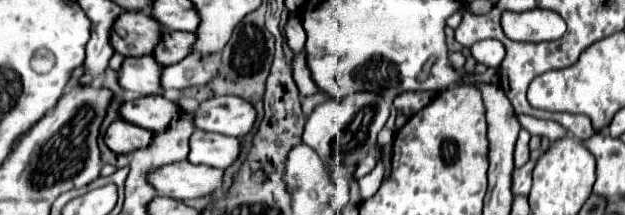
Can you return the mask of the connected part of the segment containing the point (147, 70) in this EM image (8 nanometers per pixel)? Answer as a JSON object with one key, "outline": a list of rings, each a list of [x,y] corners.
{"outline":[[[153,56],[125,58],[119,74],[119,84],[123,86],[126,101],[159,94],[161,88],[161,64]]]}

